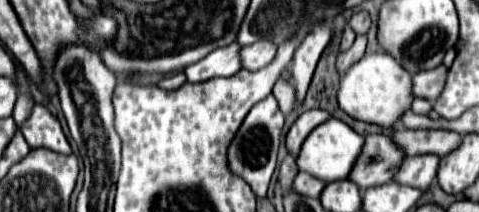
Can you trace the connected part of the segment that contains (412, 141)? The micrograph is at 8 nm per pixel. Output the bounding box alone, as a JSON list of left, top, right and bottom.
[391,129,461,157]

